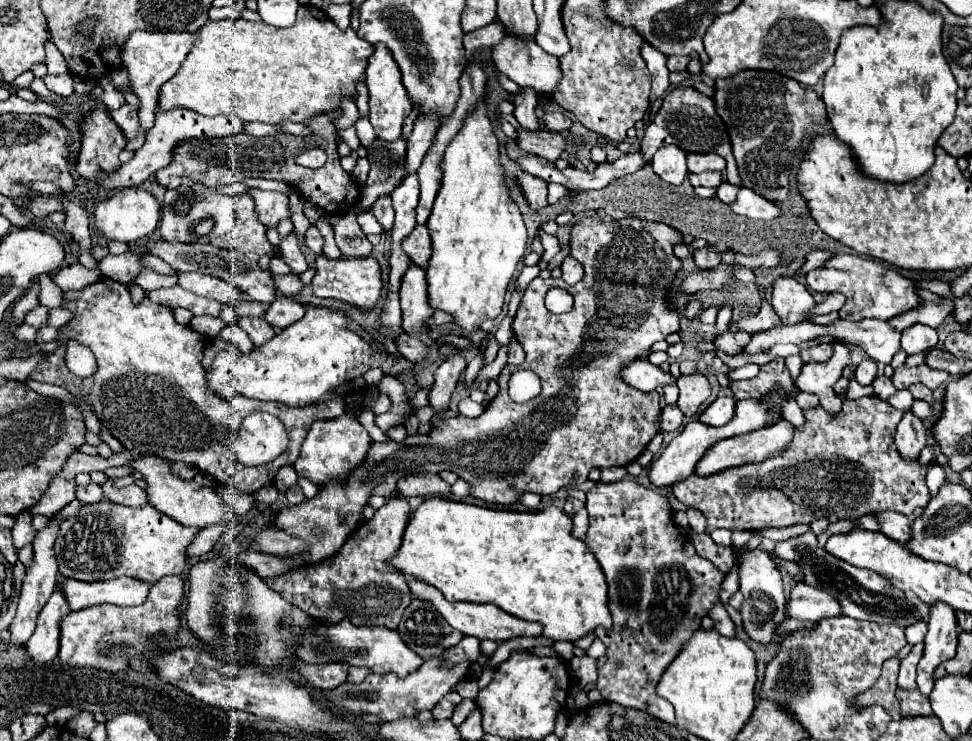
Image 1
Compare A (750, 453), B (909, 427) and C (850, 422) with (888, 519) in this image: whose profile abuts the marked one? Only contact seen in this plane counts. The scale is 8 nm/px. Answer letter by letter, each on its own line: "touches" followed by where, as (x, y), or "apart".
A: apart
B: apart
C: touches (895, 511)

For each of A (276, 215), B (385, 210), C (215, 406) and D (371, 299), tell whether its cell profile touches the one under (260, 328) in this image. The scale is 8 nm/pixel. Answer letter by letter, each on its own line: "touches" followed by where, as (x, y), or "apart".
A: apart
B: apart
C: apart
D: apart

